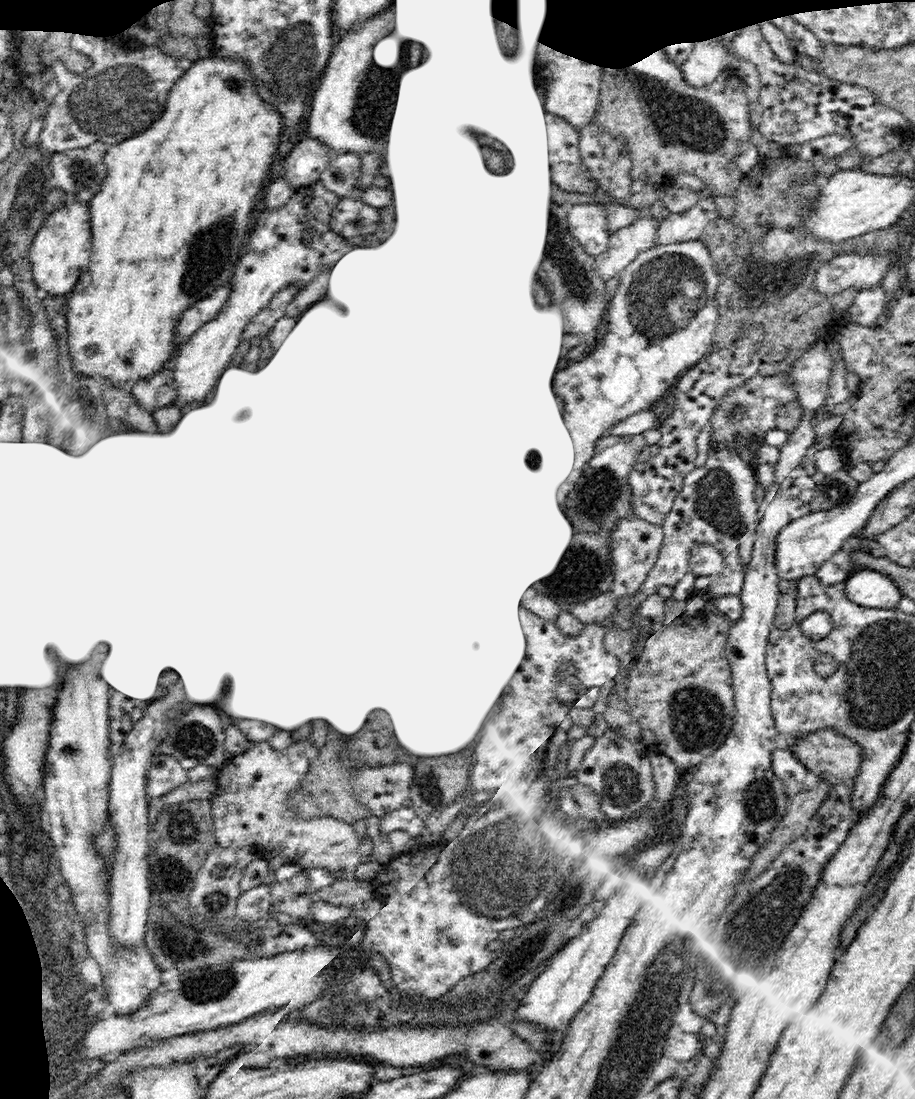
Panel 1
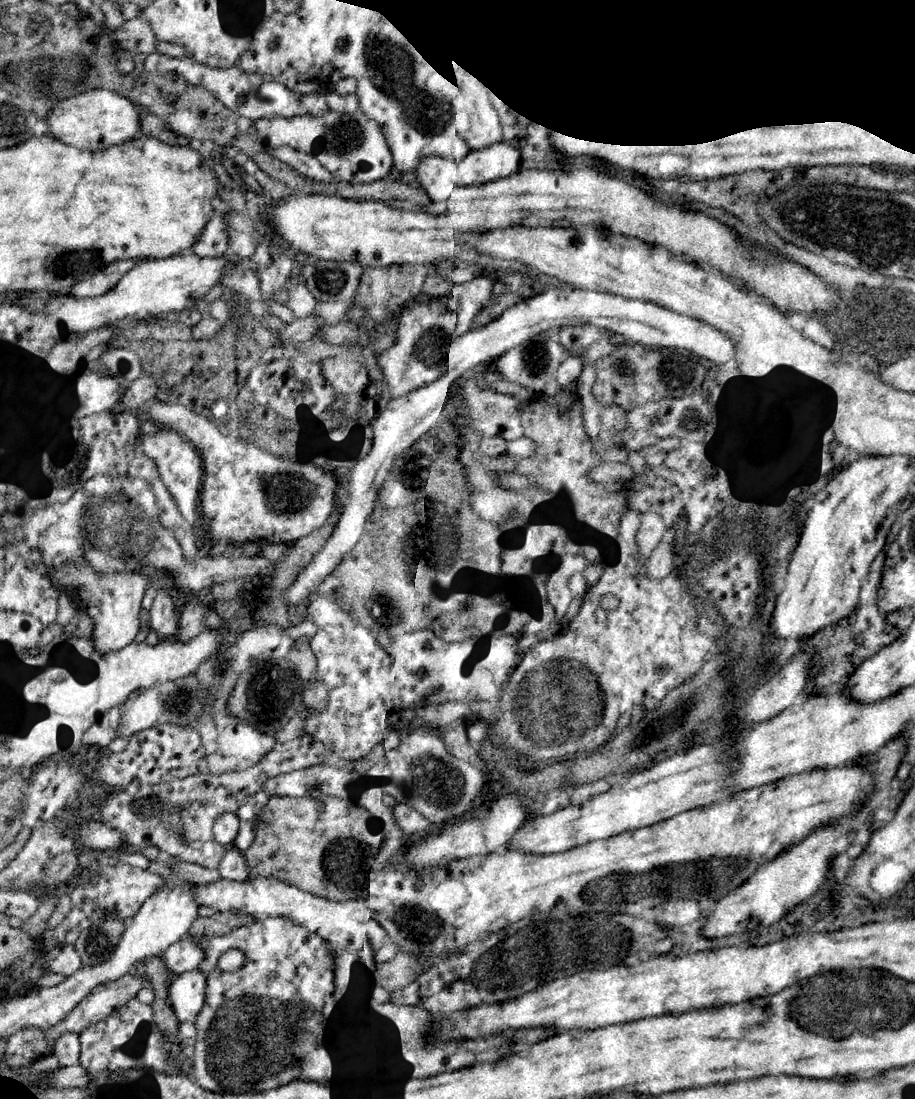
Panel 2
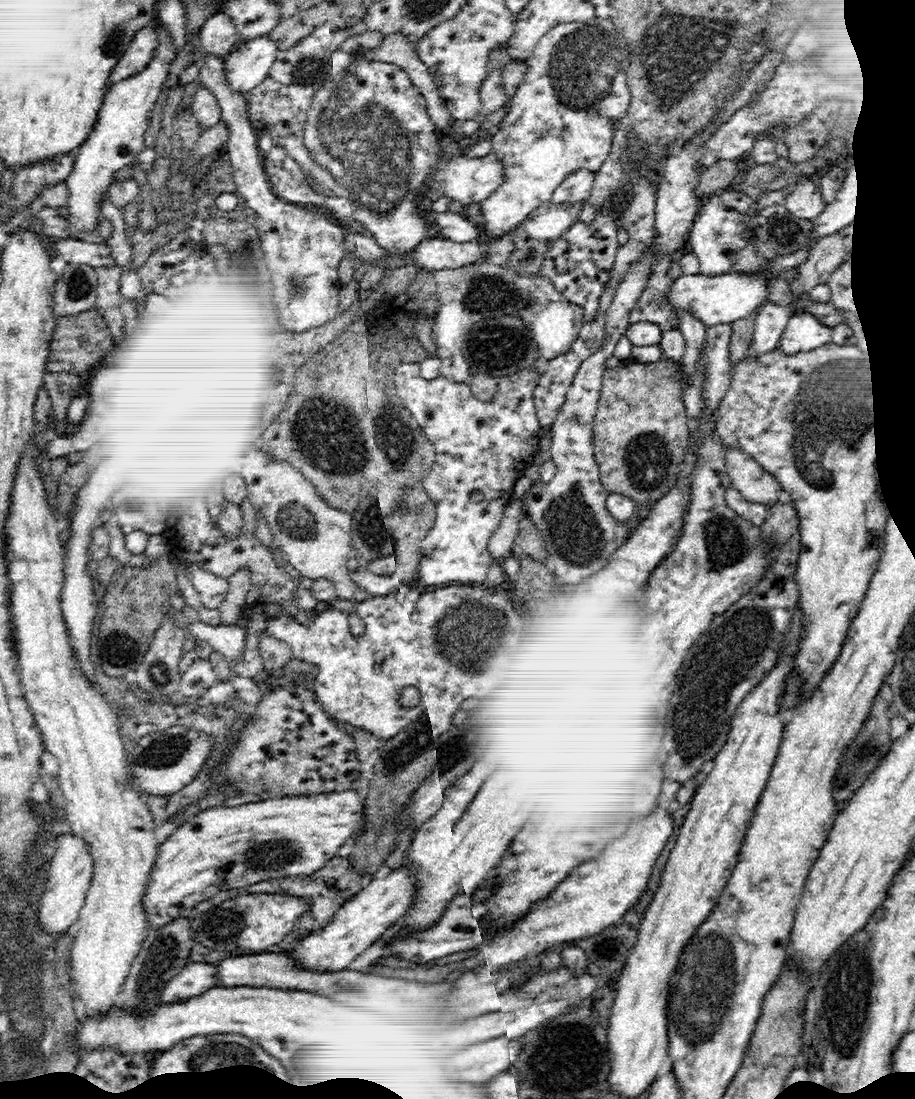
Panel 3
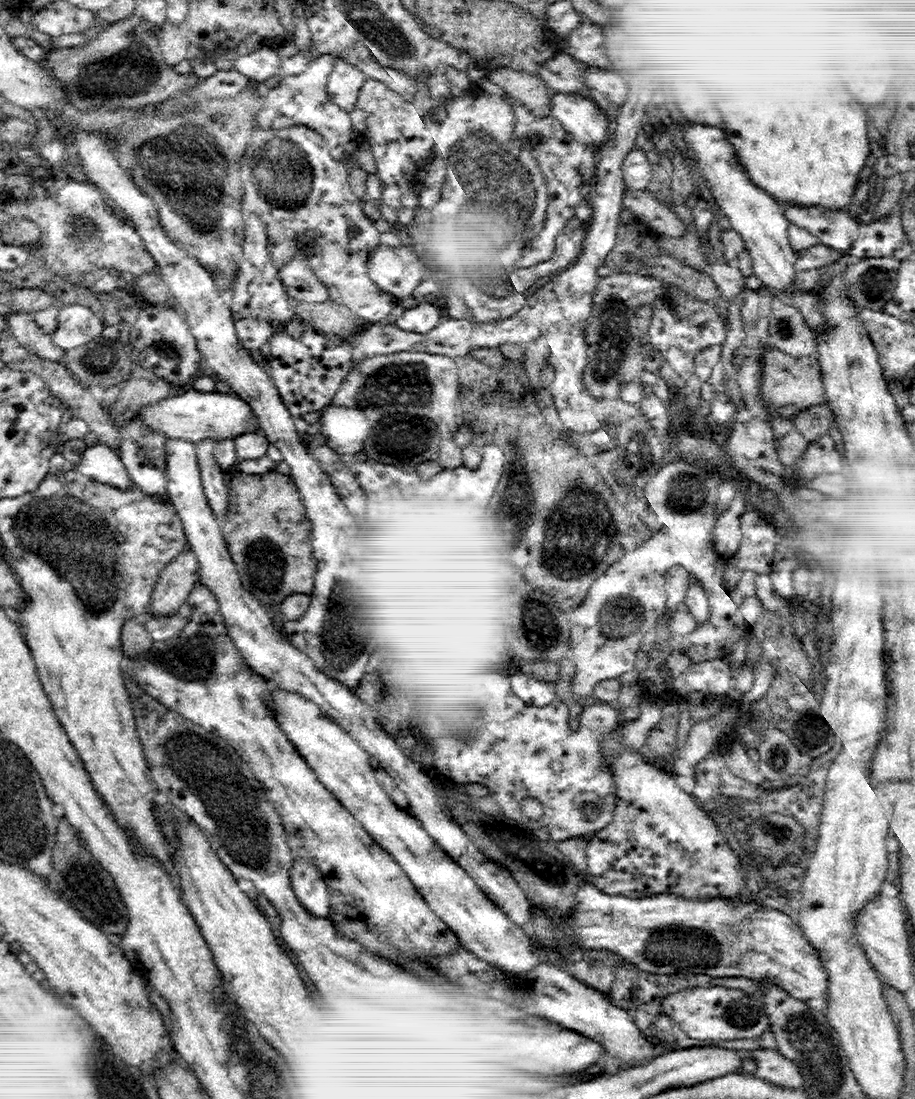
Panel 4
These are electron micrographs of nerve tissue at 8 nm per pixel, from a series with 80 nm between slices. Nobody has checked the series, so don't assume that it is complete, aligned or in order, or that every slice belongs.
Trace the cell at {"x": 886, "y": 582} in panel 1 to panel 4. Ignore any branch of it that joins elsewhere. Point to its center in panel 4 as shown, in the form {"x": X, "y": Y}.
{"x": 101, "y": 463}

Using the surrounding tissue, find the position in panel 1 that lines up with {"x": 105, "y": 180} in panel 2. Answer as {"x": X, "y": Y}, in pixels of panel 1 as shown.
{"x": 115, "y": 283}

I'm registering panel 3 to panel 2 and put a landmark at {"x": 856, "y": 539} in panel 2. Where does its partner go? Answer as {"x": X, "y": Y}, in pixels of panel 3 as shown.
{"x": 241, "y": 858}

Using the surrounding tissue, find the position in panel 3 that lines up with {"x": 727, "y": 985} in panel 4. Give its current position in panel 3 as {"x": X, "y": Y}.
{"x": 235, "y": 897}

